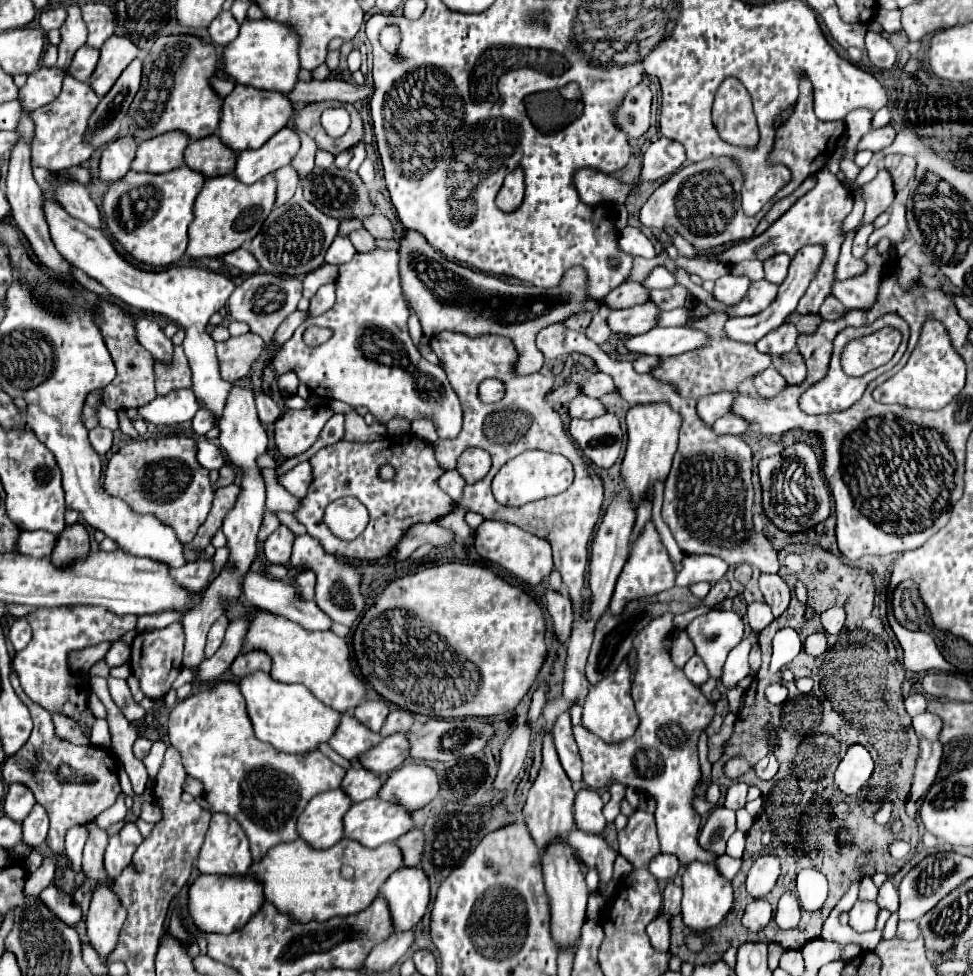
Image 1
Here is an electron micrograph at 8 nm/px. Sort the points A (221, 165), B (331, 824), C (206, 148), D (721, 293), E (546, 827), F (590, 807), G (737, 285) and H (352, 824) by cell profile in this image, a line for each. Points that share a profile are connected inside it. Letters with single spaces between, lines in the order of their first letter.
A C
B
D G
E
F
H

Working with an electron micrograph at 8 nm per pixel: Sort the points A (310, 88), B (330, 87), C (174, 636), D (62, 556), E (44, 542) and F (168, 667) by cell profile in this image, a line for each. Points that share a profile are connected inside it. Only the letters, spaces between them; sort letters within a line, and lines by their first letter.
A B
C F
D
E

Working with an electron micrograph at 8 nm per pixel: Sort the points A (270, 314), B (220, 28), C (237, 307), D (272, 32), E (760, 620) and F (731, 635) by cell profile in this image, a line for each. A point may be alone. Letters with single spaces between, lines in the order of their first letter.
A C
B
D
E
F

